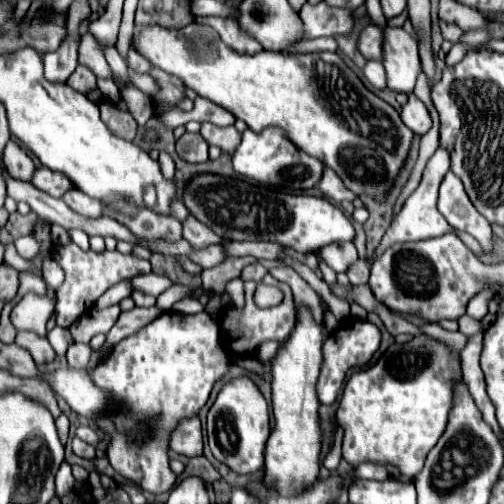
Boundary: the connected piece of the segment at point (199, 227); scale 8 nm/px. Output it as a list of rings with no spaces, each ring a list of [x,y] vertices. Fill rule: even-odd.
[[[188,216],[188,220],[184,222],[184,238],[190,242],[190,246],[194,250],[200,250],[204,246],[222,242],[222,238],[218,238],[216,234],[212,234],[212,230],[208,226],[204,226],[202,222],[198,222],[192,216]]]

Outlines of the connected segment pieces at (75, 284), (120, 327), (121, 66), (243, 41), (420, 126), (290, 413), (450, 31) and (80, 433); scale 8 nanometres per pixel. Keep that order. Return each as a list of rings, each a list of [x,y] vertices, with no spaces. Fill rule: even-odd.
[[[74,242],[68,246],[56,246],[56,254],[54,254],[56,262],[62,266],[62,270],[66,272],[66,280],[60,288],[56,288],[56,296],[58,296],[58,304],[56,304],[56,324],[62,328],[70,328],[110,286],[138,276],[138,274],[150,274],[150,262],[148,260],[140,260],[134,256],[124,256],[120,252],[82,252]]]
[[[158,306],[152,308],[132,308],[130,312],[122,312],[120,318],[116,320],[116,324],[112,326],[112,330],[106,336],[106,344],[114,346],[118,344],[122,338],[128,338],[132,334],[138,334],[138,330],[142,330],[144,326],[148,326],[148,322],[156,320],[164,310],[160,310]]]
[[[116,47],[105,50],[105,58],[112,72],[124,81],[129,80],[128,70],[125,62],[120,57]]]
[[[198,18],[196,22],[204,22],[213,27],[222,36],[222,40],[234,48],[234,50],[240,50],[244,54],[254,54],[254,52],[260,52],[262,46],[260,42],[256,42],[252,36],[244,34],[244,30],[240,30],[240,26],[236,26],[236,20],[232,18]]]
[[[410,94],[408,102],[402,106],[400,118],[418,136],[424,136],[432,128],[432,118],[430,118],[430,112],[428,112],[426,104],[414,94]]]
[[[306,306],[300,308],[300,322],[272,358],[272,406],[276,428],[266,444],[266,480],[276,480],[280,496],[296,496],[318,478],[320,428],[316,380],[322,364],[322,326],[314,322]]]
[[[444,20],[440,22],[440,26],[442,26],[442,34],[444,34],[444,38],[446,40],[450,40],[452,44],[454,42],[458,42],[462,36],[464,36],[464,30],[462,28],[458,28],[458,26],[454,26],[454,24],[446,24]]]
[[[82,426],[82,428],[78,428],[78,430],[76,430],[76,436],[78,436],[80,440],[84,440],[84,442],[88,442],[88,444],[92,444],[92,446],[96,446],[96,444],[100,442],[100,438],[98,438],[98,434],[96,434],[96,430],[92,430],[92,428],[86,428],[86,426]]]

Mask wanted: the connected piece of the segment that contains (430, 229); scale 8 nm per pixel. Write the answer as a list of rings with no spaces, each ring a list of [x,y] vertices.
[[[438,148],[436,152],[434,152],[434,156],[428,160],[428,164],[426,164],[426,170],[424,170],[424,174],[422,174],[422,180],[420,180],[420,186],[412,192],[412,196],[406,200],[406,204],[404,204],[404,208],[400,210],[400,214],[392,220],[392,224],[390,224],[390,228],[386,230],[386,234],[384,234],[384,238],[382,238],[382,242],[380,242],[380,246],[378,246],[378,254],[380,252],[384,252],[388,246],[392,246],[392,244],[396,244],[396,242],[412,242],[412,240],[426,240],[426,238],[436,238],[436,236],[442,236],[442,234],[446,234],[446,232],[454,232],[458,234],[459,238],[474,252],[474,254],[480,254],[482,252],[482,248],[480,248],[480,244],[476,242],[476,238],[472,238],[466,232],[458,231],[452,228],[440,214],[438,214],[438,210],[436,210],[436,196],[438,196],[438,186],[440,186],[440,182],[442,182],[442,178],[444,178],[444,174],[450,170],[450,158],[448,158],[448,152],[446,150],[442,150],[442,148]]]

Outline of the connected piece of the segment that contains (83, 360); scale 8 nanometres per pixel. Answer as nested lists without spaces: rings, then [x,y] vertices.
[[[72,344],[66,358],[68,358],[68,366],[70,368],[86,368],[90,362],[90,346],[88,344]]]

